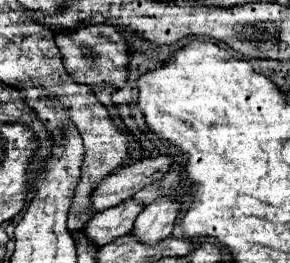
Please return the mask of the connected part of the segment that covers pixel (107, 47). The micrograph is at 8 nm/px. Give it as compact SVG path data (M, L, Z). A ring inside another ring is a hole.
M97 24L89 28L77 28L71 32L55 34L57 46L61 48L65 68L69 68L69 74L73 80L81 84L111 84L115 88L127 86L127 68L129 68L129 46L121 32L117 32L115 26L109 24ZM83 48L91 52L91 58L83 56Z

